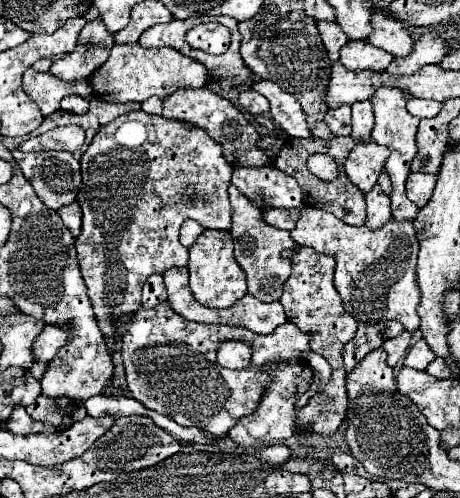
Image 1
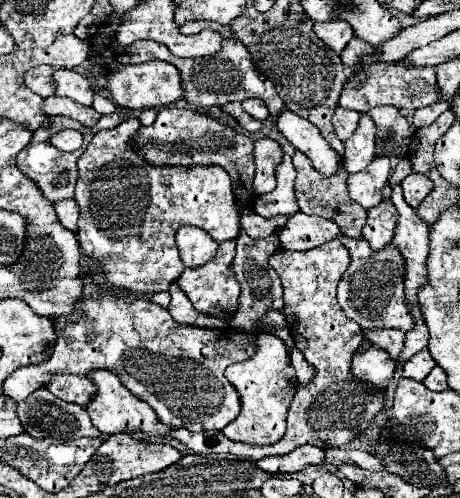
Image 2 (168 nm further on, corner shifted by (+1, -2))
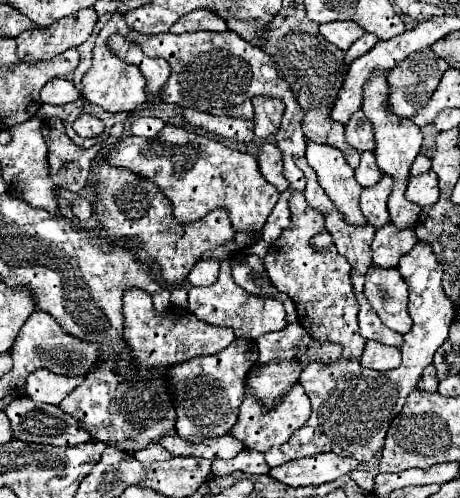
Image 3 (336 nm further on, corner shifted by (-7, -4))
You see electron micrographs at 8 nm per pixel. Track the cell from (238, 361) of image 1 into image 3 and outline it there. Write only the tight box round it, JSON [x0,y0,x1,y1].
[230,383,310,453]

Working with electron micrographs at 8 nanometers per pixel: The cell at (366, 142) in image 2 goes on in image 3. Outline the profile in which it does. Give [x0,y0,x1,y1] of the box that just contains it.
[356,151,382,187]

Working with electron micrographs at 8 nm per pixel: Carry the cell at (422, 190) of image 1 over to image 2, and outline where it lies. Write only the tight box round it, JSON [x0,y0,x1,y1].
[402,175,432,209]

